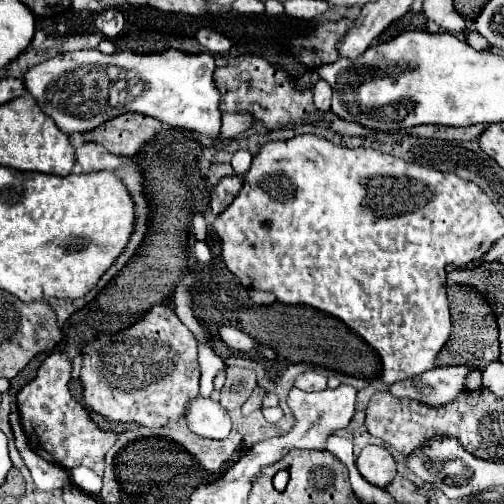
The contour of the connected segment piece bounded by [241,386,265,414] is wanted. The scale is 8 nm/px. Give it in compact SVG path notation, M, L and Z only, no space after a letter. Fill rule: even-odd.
M257 386L255 390L253 390L253 394L249 396L249 400L243 404L243 414L251 414L251 412L255 412L255 410L259 410L261 408L261 400L263 400L263 390Z

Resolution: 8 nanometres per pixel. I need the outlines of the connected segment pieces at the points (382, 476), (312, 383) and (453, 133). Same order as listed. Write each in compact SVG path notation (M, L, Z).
M375 444L363 448L363 452L357 458L357 468L367 482L379 488L385 488L397 474L397 462L391 456L391 452L385 446Z
M309 370L309 372L303 372L297 376L295 386L305 392L319 392L319 390L327 388L327 378L323 374L317 374L315 370Z
M475 124L475 126L467 126L467 128L447 128L447 126L439 126L435 128L437 138L443 140L477 140L483 134L485 126L483 124Z

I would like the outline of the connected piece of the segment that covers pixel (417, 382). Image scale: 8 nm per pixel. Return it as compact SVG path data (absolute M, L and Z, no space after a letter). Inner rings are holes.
M435 366L419 376L393 384L389 392L397 398L413 398L427 406L443 406L461 396L473 366Z

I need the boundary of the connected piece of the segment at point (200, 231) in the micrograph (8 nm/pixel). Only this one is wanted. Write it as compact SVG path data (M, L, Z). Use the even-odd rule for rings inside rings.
M195 214L191 224L193 224L193 230L195 230L195 238L205 240L207 238L207 222L205 222L203 214Z

